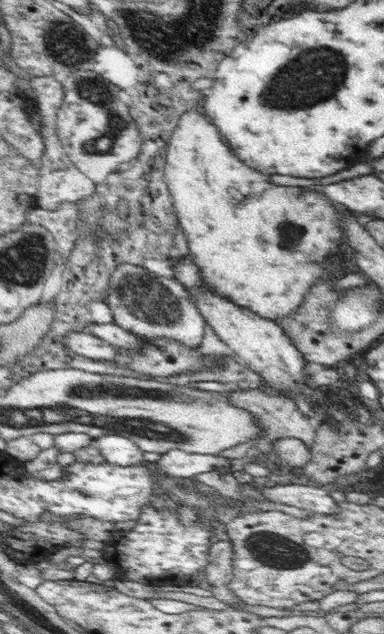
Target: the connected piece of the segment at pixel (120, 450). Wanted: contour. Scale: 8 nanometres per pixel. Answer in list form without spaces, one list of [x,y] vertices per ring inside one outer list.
[[[115,434],[95,438],[96,447],[107,463],[113,465],[141,466],[143,452],[131,439]]]

